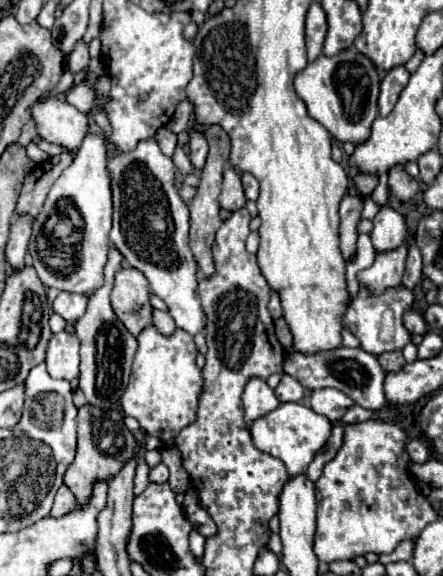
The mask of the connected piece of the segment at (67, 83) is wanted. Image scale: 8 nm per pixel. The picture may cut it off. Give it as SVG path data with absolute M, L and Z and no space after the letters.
M65 69L65 73L63 73L63 77L61 77L61 81L59 81L59 85L49 93L49 95L57 95L57 93L65 93L65 91L69 91L73 87L73 73L69 71L69 69Z

